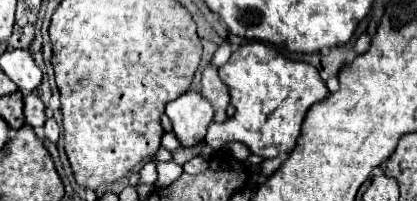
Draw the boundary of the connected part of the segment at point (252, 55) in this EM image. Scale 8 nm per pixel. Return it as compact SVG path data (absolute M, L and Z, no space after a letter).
M248 42L248 44L240 46L238 50L234 50L230 60L222 68L218 68L218 74L230 88L230 96L232 96L230 104L236 108L236 112L228 122L208 126L208 134L204 140L214 150L220 150L228 142L244 142L252 150L252 154L258 154L262 158L286 156L296 146L296 138L300 136L302 120L304 120L306 112L310 110L310 106L314 106L316 102L320 102L328 96L328 88L312 64L288 60L280 52L276 52L272 46L262 44L262 42Z

